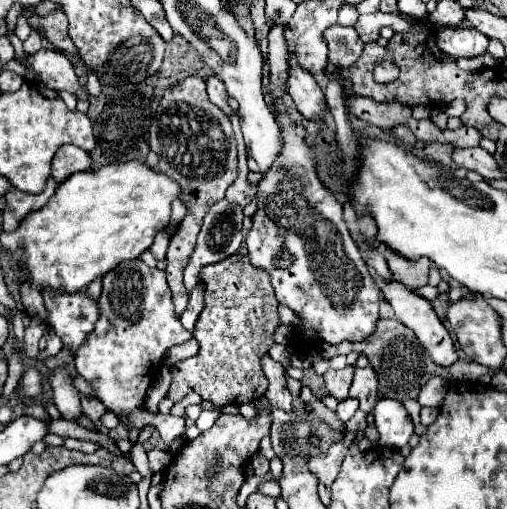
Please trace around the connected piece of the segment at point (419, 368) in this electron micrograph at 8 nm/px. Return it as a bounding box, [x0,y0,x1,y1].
[353,318,479,401]

